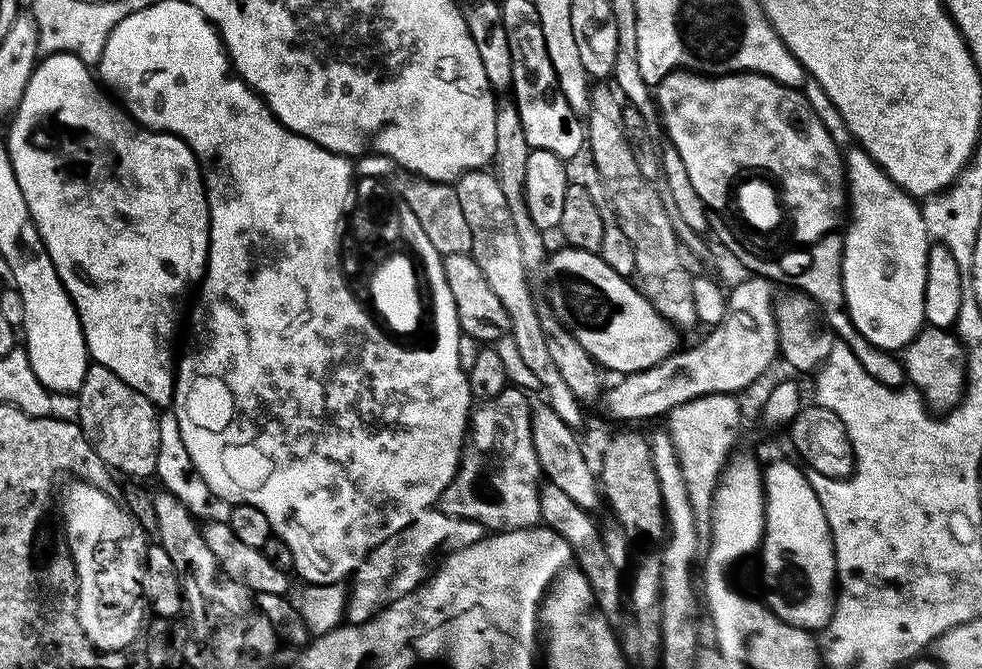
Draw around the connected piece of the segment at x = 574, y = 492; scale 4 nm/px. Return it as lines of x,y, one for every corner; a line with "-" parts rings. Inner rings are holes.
547,404
533,409
531,437
534,441
535,456
538,458
543,477
554,486
559,486
578,506
594,512
602,504
602,494
597,473
584,454
581,444
576,440
575,429
566,426
562,418

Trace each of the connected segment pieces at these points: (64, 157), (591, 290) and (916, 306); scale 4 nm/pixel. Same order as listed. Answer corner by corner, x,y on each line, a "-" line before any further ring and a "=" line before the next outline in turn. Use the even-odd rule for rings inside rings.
56,52
52,56
44,56
37,63
30,82
22,94
22,102
16,107
11,120
12,125
9,126
6,137
8,157
18,186
22,186
22,194
26,198
26,206
30,210
38,234
54,262
54,270
76,308
89,357
102,367
112,370
122,382
126,382
127,386
145,395
157,409
167,409
174,400
172,335
176,332
176,319
180,316
180,299
187,294
191,284
196,286
201,283
204,279
204,270
208,267
208,193
204,187
199,160
190,150
188,143
179,136
169,132
152,131
133,120
128,112
97,83
93,69
83,64
77,56
71,56
69,52
=
560,246
556,253
553,251
544,261
543,275
548,292
546,303
601,369
609,368
615,374
641,372
677,351
677,329
657,314
652,303
629,277
614,274
614,270
606,266
599,254
=
852,146
846,152
846,204
850,215
846,220
848,232
843,233
844,304
854,326
874,346
893,354
907,349
908,344
925,327
923,296
926,290
927,256
930,237
923,225
921,205
903,192
888,175
866,154
863,148

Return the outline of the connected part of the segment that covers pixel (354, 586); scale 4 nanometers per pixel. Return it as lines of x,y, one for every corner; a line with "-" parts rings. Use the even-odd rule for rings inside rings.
439,510
418,514
410,526
386,538
352,573
344,610
347,623
364,624
373,620
382,609
416,591
452,552
484,539
485,535
486,529
478,522
461,516
447,516

